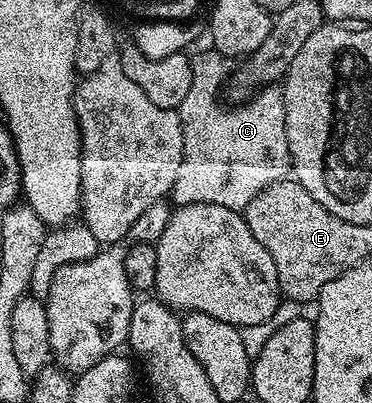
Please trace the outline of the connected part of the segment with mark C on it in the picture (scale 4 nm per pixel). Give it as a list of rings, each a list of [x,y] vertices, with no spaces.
[[[208,52],[209,54],[193,54],[191,61],[193,63],[193,75],[191,76],[191,89],[187,92],[187,96],[183,100],[183,104],[178,106],[177,115],[181,118],[181,127],[183,128],[183,160],[179,164],[179,176],[175,180],[171,191],[171,198],[174,198],[177,206],[186,206],[187,204],[195,204],[202,202],[203,204],[219,204],[223,208],[231,208],[232,210],[241,212],[247,204],[251,204],[251,200],[255,200],[255,196],[259,196],[259,192],[263,192],[263,188],[267,188],[271,184],[282,181],[290,173],[291,159],[289,156],[289,145],[287,144],[287,128],[285,127],[285,95],[280,89],[265,88],[260,92],[254,93],[250,102],[245,102],[242,106],[233,106],[228,110],[225,106],[217,103],[217,89],[226,82],[230,77],[230,63],[222,58],[216,52]]]

